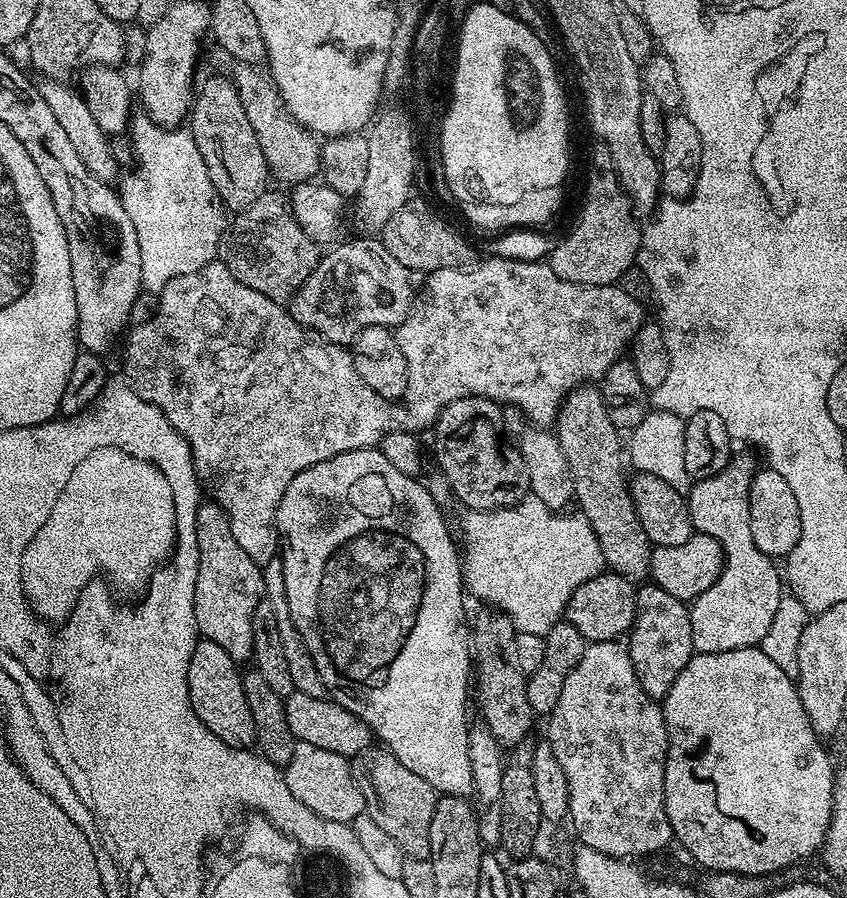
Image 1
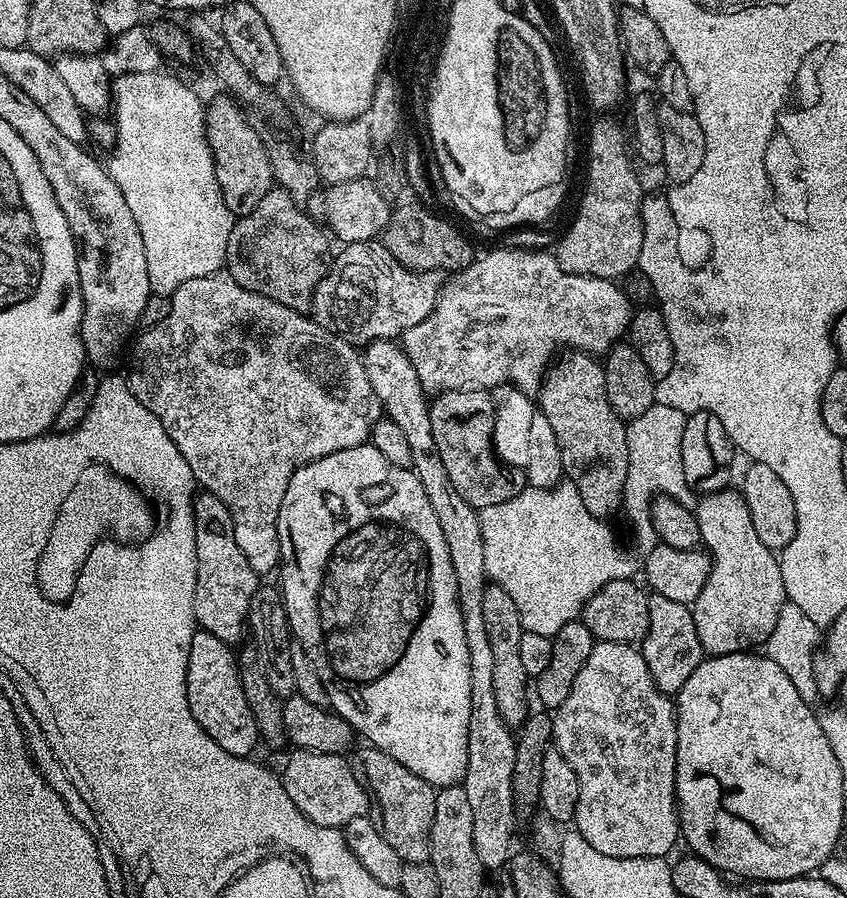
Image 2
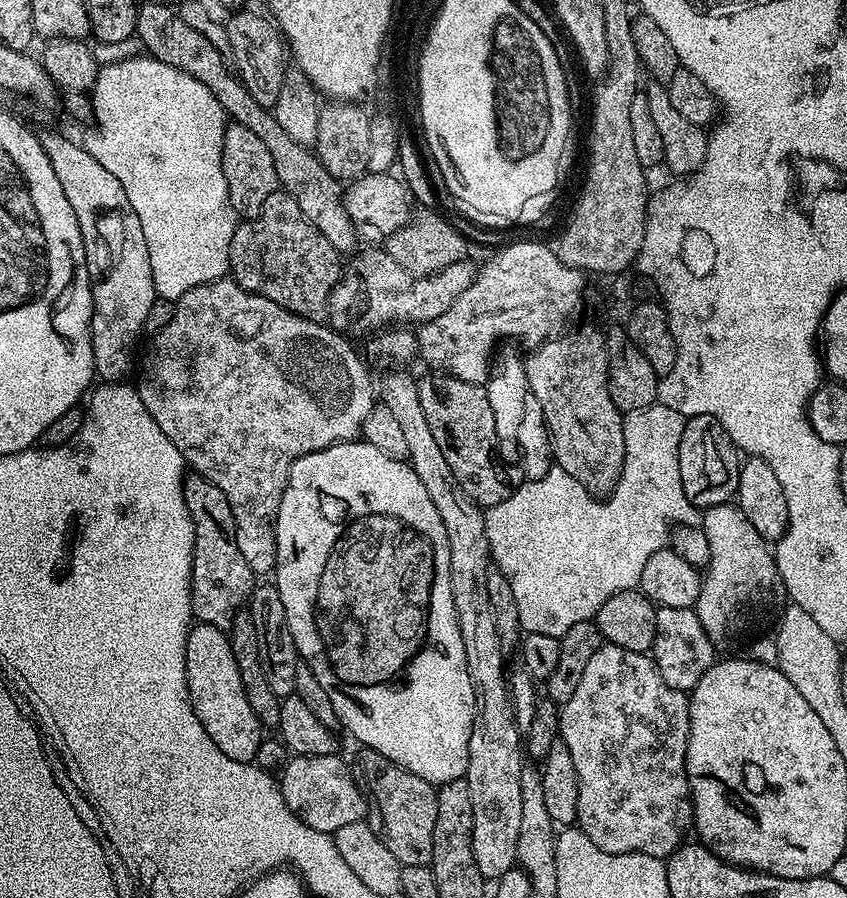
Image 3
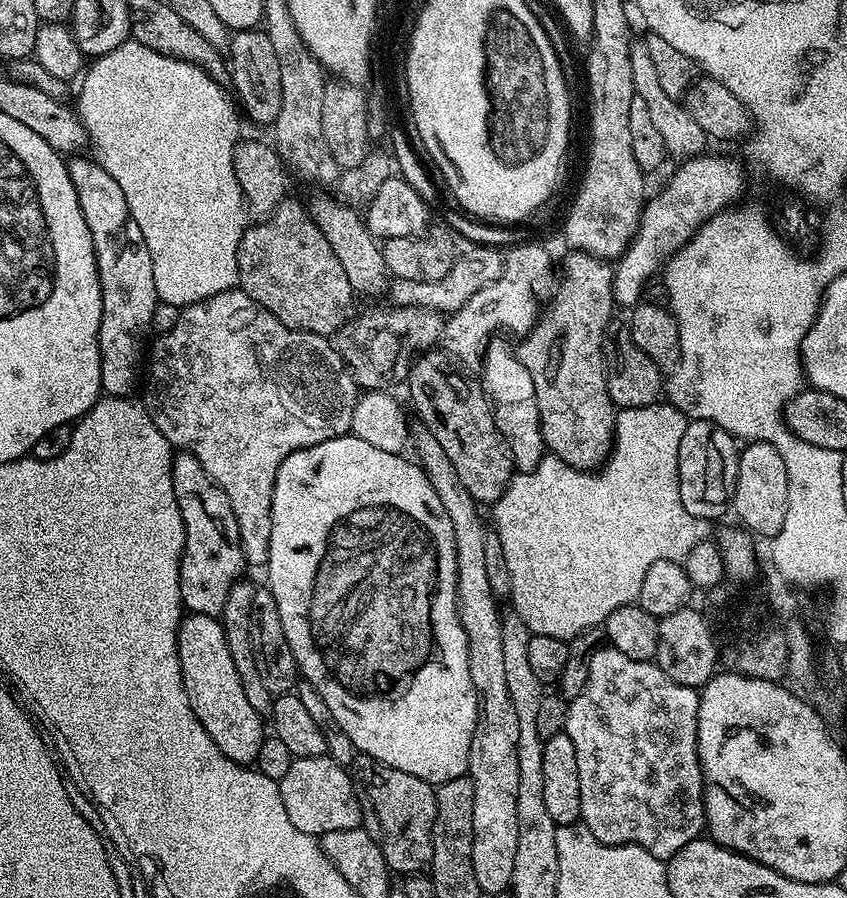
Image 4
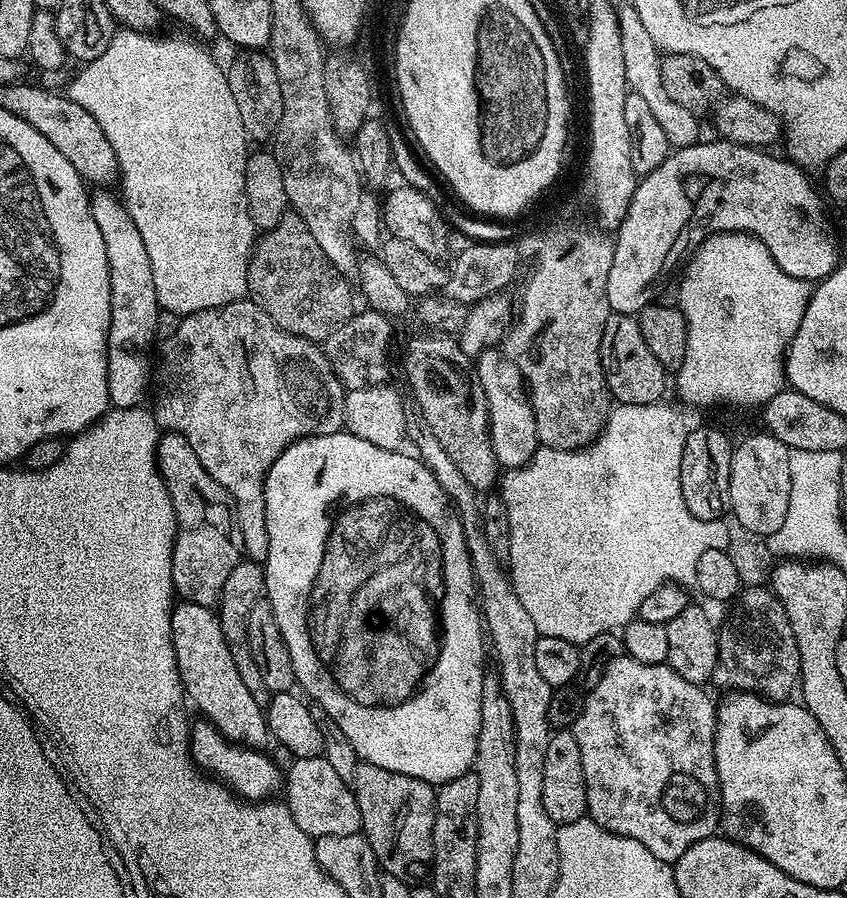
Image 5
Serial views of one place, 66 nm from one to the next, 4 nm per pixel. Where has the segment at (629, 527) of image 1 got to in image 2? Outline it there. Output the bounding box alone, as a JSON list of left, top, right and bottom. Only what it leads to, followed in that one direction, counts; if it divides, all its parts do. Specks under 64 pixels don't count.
[538,351,628,518]

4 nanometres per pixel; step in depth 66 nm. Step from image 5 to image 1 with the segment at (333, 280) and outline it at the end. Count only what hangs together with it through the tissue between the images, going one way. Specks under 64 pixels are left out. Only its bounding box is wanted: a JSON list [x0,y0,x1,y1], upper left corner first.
[226,190,322,302]

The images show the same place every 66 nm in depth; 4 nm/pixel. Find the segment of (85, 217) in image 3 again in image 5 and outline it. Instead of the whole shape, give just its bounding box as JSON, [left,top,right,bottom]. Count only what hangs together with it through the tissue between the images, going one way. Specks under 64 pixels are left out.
[91,190,160,408]

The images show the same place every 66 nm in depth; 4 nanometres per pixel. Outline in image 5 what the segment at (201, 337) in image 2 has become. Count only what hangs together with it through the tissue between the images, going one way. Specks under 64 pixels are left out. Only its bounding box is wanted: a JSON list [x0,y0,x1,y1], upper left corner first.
[154,298,346,562]

